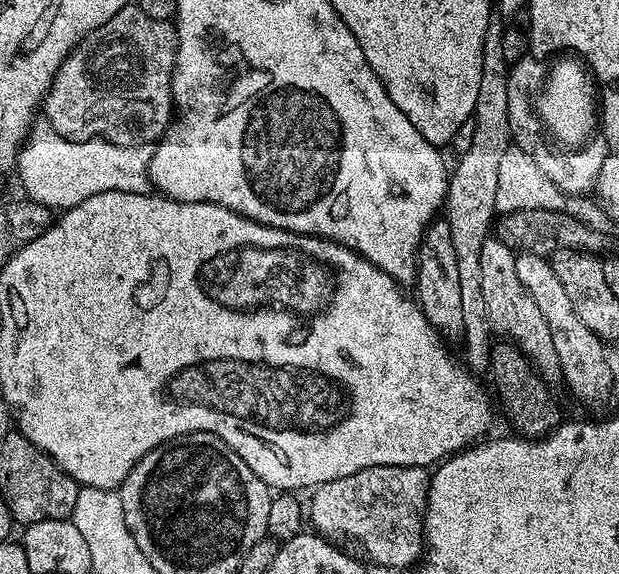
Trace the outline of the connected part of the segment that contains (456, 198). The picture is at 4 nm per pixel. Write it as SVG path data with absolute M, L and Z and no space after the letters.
M497 20L490 21L487 32L485 33L485 43L483 44L483 76L479 80L479 97L475 100L472 122L475 124L475 137L471 140L471 148L463 152L456 159L457 166L452 169L449 178L448 192L445 195L443 207L443 218L447 222L451 231L451 240L454 242L456 260L458 261L459 289L462 291L462 313L463 330L462 340L465 340L466 365L473 370L480 370L489 365L489 348L493 343L493 329L490 318L487 316L487 306L483 299L482 277L480 275L479 253L482 252L485 239L490 235L491 225L494 221L496 210L495 197L496 189L499 184L499 160L503 157L503 152L511 145L511 135L509 133L509 117L507 116L507 80L509 66L503 60L503 48L501 47L502 23Z

